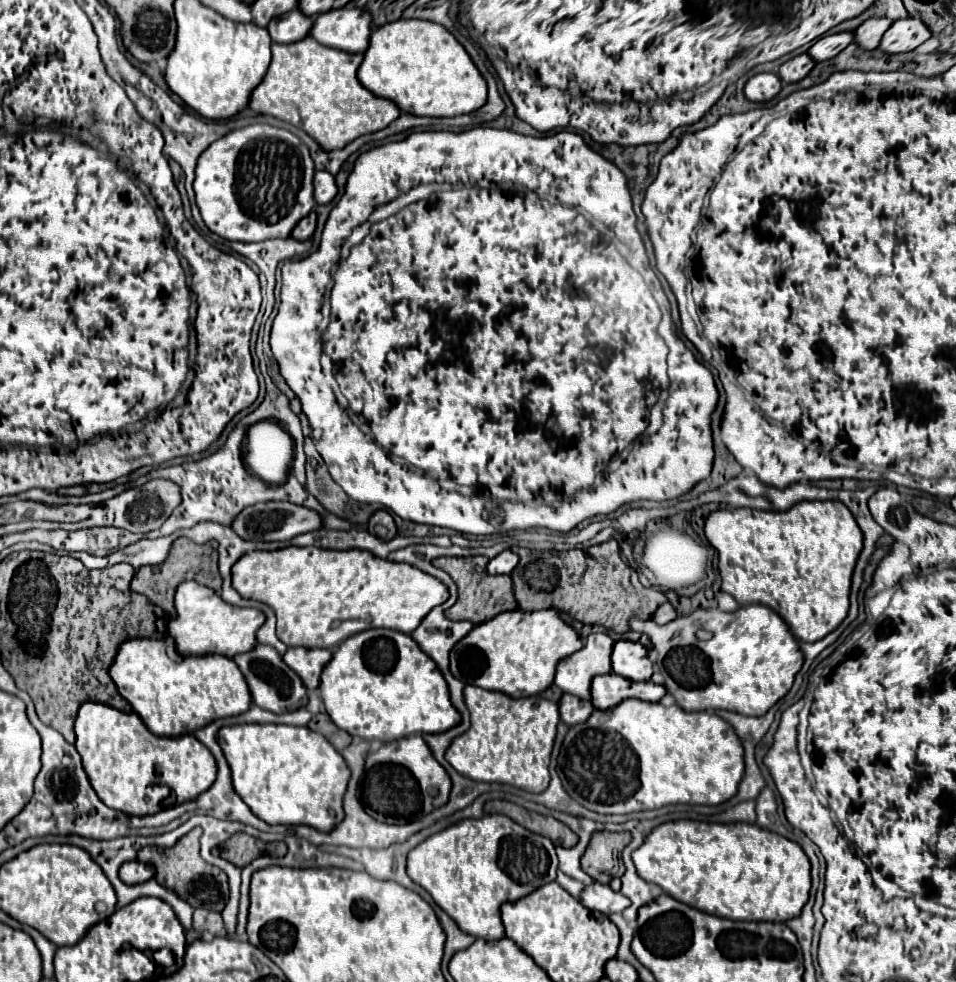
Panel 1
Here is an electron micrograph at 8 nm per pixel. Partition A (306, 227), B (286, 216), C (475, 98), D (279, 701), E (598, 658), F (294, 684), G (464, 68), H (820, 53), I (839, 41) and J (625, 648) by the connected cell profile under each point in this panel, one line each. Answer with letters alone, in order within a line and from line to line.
A
B
C G
D F
E
H I
J

